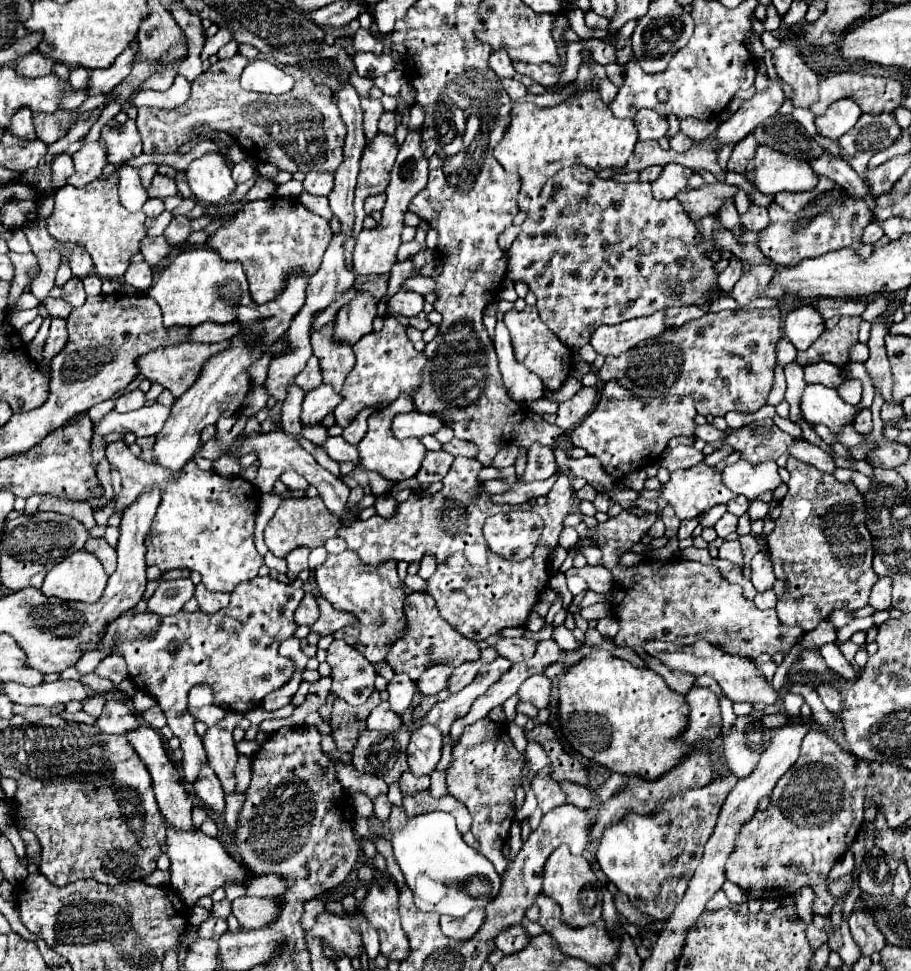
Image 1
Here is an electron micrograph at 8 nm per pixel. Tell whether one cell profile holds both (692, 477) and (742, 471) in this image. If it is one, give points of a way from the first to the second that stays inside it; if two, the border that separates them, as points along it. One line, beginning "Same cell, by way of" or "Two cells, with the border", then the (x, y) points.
Two cells, with the border (720, 472), (723, 484), (727, 486), (729, 490), (732, 490), (735, 494), (738, 495)

